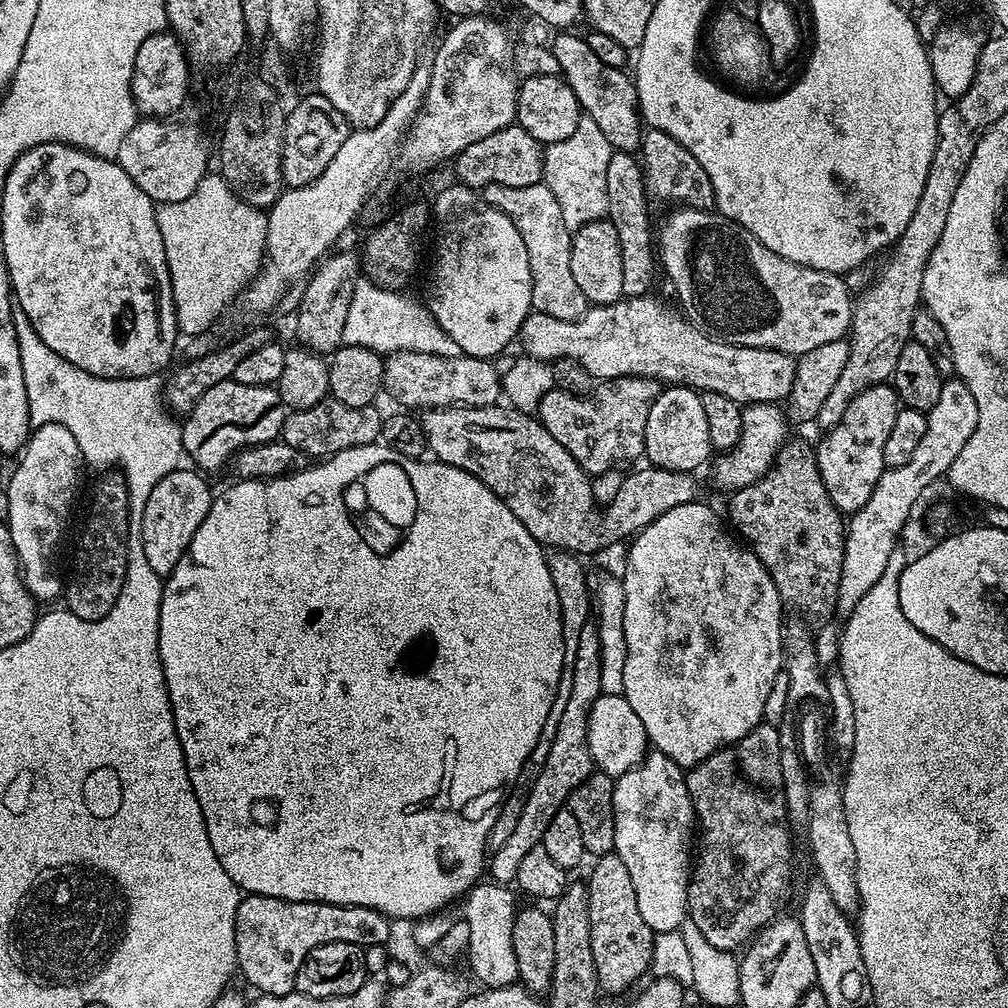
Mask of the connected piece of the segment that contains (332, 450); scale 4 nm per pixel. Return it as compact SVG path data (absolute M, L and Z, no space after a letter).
M331 398L318 402L318 406L310 406L310 410L289 411L284 417L284 425L279 439L284 440L294 450L304 452L310 458L339 457L340 453L351 448L366 448L375 445L380 440L379 407L346 406L346 402L338 402Z

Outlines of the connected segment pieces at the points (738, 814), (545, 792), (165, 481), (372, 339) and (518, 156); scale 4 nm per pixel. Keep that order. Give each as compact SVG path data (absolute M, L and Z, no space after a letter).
M761 722L738 742L719 748L714 755L687 769L686 779L698 825L698 855L694 860L692 878L688 881L690 923L698 926L706 942L718 950L732 952L736 948L743 949L760 929L781 915L781 908L792 892L793 829L784 801L777 725Z
M589 622L582 626L578 646L570 656L570 679L566 684L566 692L567 688L568 696L563 697L564 705L562 718L558 722L558 734L554 734L550 754L546 754L546 762L535 773L536 781L533 782L532 789L524 796L522 815L514 825L514 834L510 834L510 838L506 838L506 843L491 853L490 876L497 884L508 886L515 881L522 858L526 858L530 850L543 845L546 826L550 826L554 814L558 814L558 810L567 805L573 790L594 770L588 745L588 719L590 706L594 706L596 699L602 695L602 650L595 623Z
M181 466L176 471L166 474L166 478L162 478L162 482L158 482L154 490L150 490L146 510L142 514L142 522L138 529L142 550L146 550L146 562L150 562L154 574L162 578L167 578L174 566L178 566L198 526L202 526L214 499L214 492L208 489L207 482L203 480L205 477L199 471L187 467Z
M364 278L352 291L352 301L346 314L344 344L360 344L381 354L416 351L418 354L440 356L461 355L458 342L446 334L435 318L428 313L423 303L415 304L403 291L379 288L371 280Z
M514 123L498 130L498 134L489 134L488 137L466 146L454 157L456 164L455 179L467 188L483 190L486 186L534 186L541 183L544 178L544 149L519 124Z

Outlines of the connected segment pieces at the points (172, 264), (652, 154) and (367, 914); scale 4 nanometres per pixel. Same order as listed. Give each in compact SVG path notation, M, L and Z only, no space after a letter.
M206 174L198 182L198 190L182 202L169 202L156 209L158 230L162 230L162 242L166 246L166 266L170 270L172 283L172 305L176 308L176 326L188 338L200 335L223 314L228 303L235 301L245 286L256 277L266 257L266 234L268 218L261 209L250 206L232 193L232 187L219 174Z
M648 128L641 135L638 159L644 170L644 184L648 188L649 197L653 201L665 200L668 206L682 208L699 208L712 210L716 208L714 186L710 186L710 177L702 170L698 158L682 146L682 142L674 142L670 134L662 134L662 130Z
M245 895L236 911L234 942L236 966L265 996L285 996L293 992L302 962L318 946L330 942L350 942L366 949L387 945L392 936L393 921L378 910L366 906L323 904L317 900L283 900L273 896Z

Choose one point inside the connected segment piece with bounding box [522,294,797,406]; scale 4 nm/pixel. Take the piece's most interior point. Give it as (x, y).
(637, 336)

